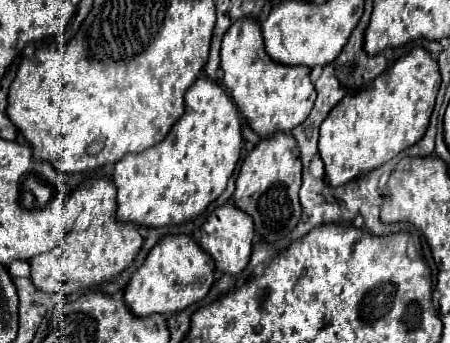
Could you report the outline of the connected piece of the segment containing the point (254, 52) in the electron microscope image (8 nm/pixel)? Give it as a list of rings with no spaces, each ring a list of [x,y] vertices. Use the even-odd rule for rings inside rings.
[[[254,19],[236,21],[222,41],[222,83],[238,105],[242,117],[258,137],[270,137],[278,131],[292,131],[312,111],[316,89],[310,81],[310,69],[288,67],[272,61],[264,51],[260,25]]]

